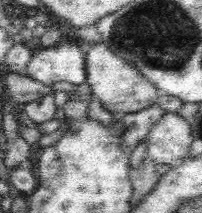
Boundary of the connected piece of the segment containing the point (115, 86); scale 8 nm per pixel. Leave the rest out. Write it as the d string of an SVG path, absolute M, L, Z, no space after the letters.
M85 43L87 85L91 94L112 113L126 115L136 113L156 104L159 92L132 64L110 51L102 43Z

